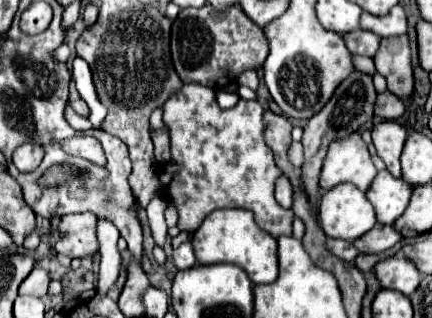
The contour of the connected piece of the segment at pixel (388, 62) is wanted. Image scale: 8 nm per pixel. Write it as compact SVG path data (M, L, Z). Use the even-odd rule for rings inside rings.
M407 35L381 39L381 49L373 57L377 73L387 79L387 89L407 99L413 93L413 69L411 69L411 49Z

